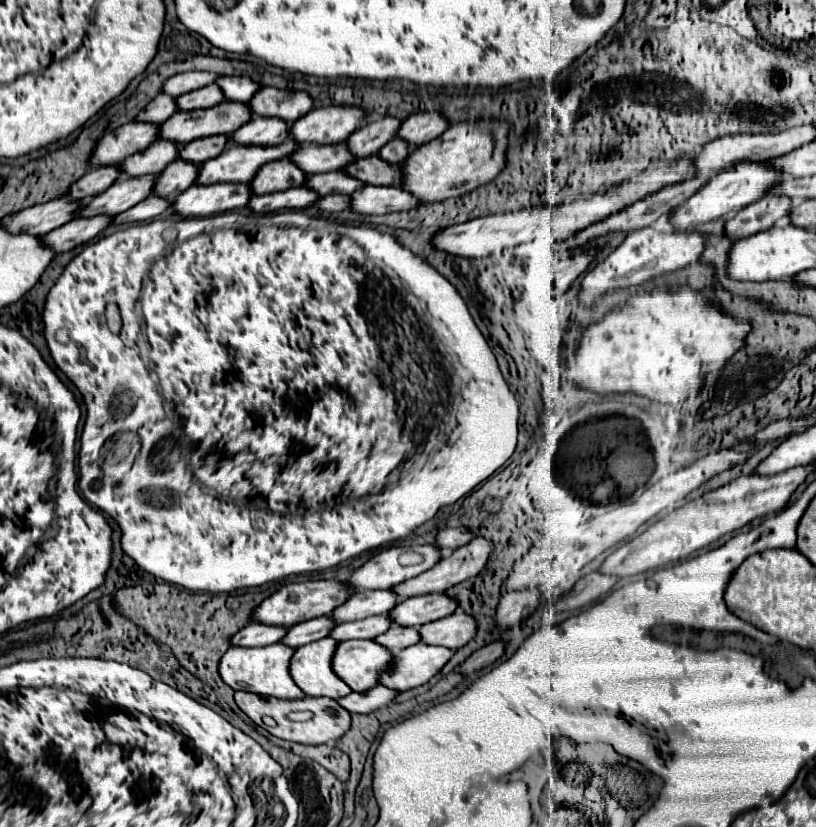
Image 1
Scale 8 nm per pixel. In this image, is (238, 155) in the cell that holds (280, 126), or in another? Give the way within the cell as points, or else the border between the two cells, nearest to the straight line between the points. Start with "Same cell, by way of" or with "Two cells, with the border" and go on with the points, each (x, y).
Two cells, with the border (230, 142), (238, 146), (270, 147), (279, 146), (280, 144), (283, 144), (285, 141), (287, 141), (287, 139), (290, 138)

